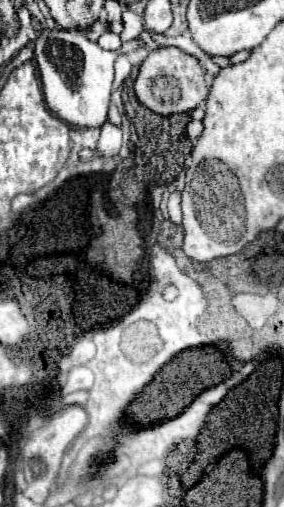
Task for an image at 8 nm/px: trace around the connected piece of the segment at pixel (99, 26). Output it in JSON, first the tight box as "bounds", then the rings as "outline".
{"bounds":[86,18,106,42],"outline":[[[100,18],[100,20],[96,20],[96,22],[92,24],[92,28],[90,28],[90,30],[86,30],[86,36],[88,36],[88,40],[96,42],[104,32],[106,32],[106,20],[104,20],[104,18]]]}

